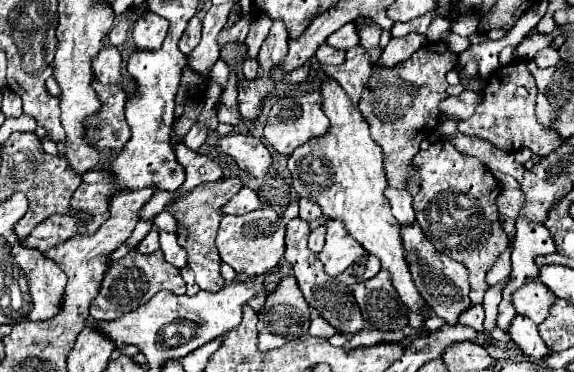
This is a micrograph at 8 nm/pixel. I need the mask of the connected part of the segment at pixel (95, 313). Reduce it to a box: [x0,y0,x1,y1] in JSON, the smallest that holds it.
[90,250,186,322]

